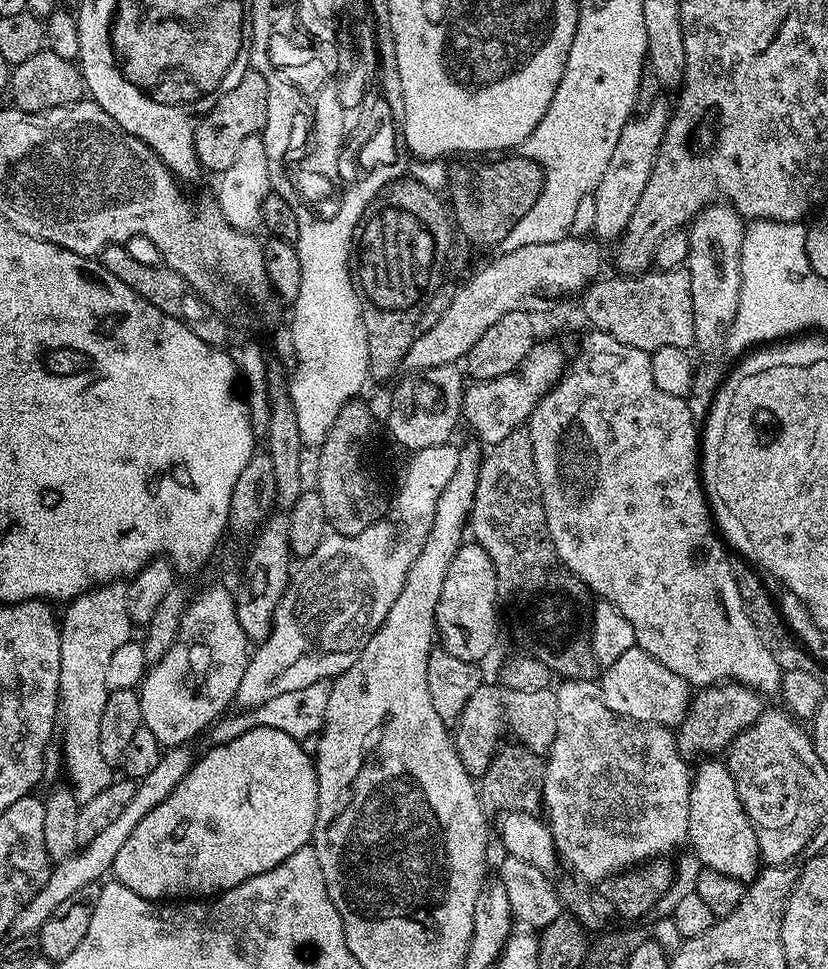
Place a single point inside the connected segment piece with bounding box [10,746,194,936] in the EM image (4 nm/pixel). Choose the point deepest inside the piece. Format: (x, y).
(89, 863)

